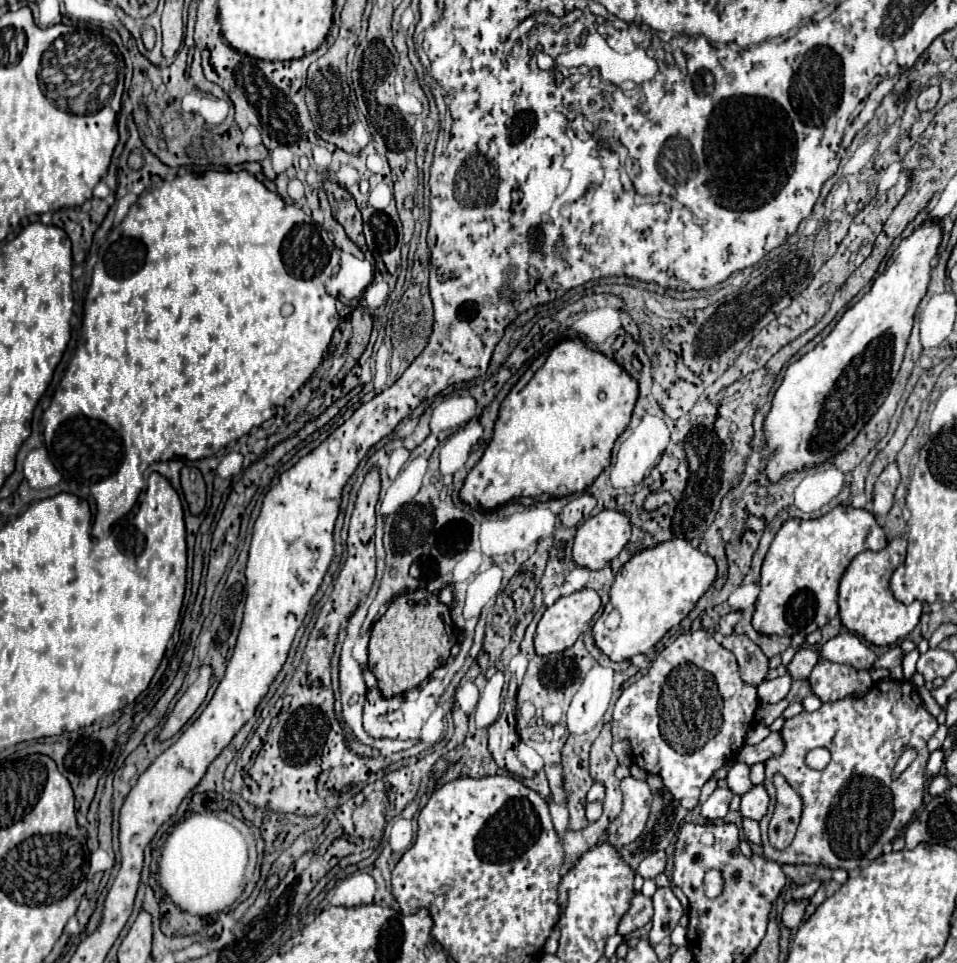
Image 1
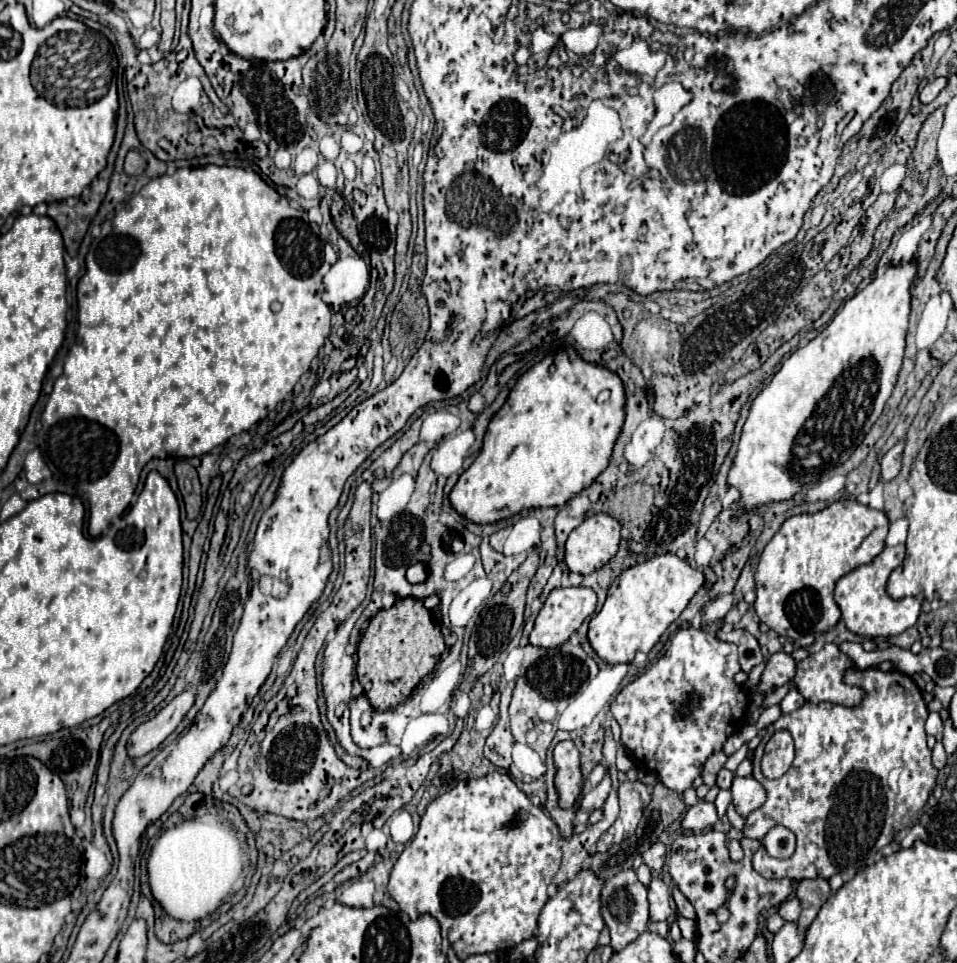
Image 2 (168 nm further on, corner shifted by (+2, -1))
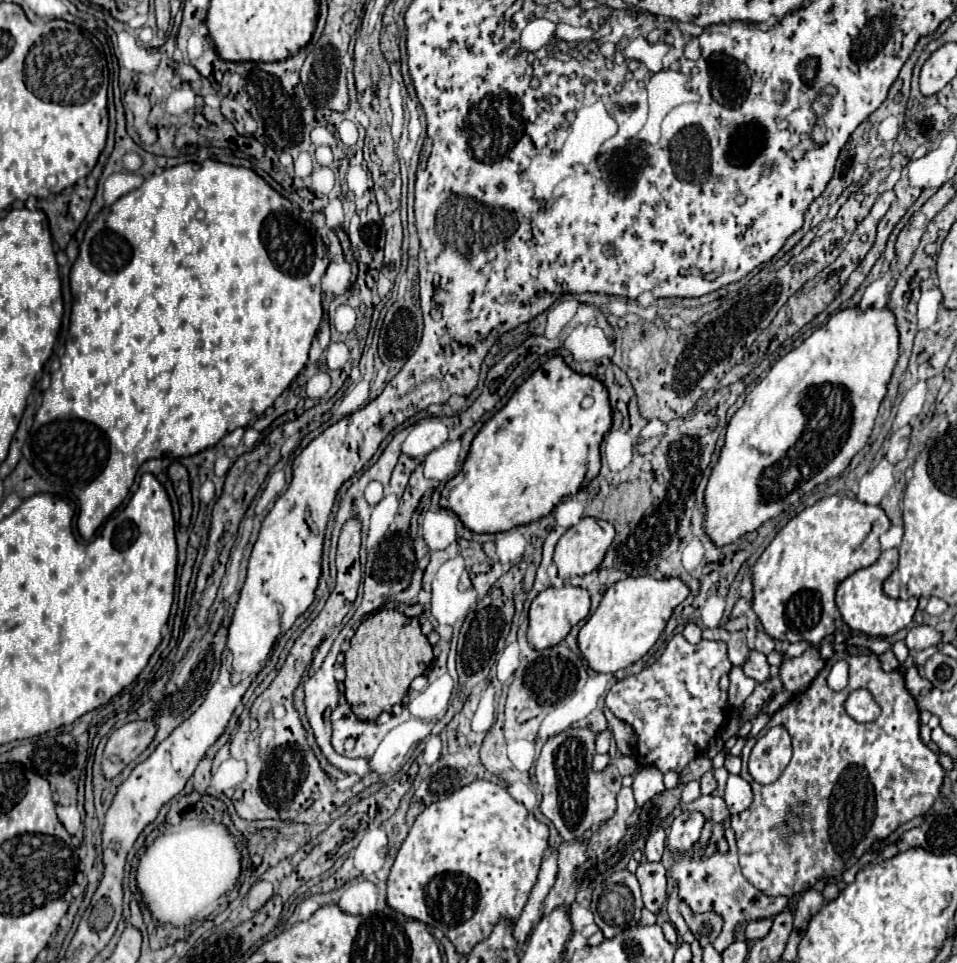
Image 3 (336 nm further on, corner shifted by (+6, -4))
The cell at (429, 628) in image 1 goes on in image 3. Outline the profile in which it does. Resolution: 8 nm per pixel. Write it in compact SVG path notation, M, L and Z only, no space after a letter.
M384 608L366 618L352 636L350 648L344 652L344 696L360 720L376 720L382 712L390 712L402 702L410 682L428 670L434 658L432 644L412 622L402 612Z

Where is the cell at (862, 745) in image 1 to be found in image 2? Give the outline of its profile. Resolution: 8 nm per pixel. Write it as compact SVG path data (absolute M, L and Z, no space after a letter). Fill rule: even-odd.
M870 667L864 671L848 669L844 675L844 683L860 687L864 691L864 697L856 707L832 705L832 703L818 703L818 705L804 703L804 707L796 709L794 713L782 715L776 723L768 725L768 735L765 735L753 753L754 779L764 785L768 797L760 809L756 809L746 817L744 835L762 841L762 837L774 825L784 825L796 835L796 851L790 859L772 859L764 847L760 847L754 853L752 859L754 869L768 879L770 877L788 877L792 881L814 879L814 877L830 879L836 873L850 879L870 861L874 861L876 853L884 845L888 845L884 827L888 827L888 831L906 829L908 821L926 805L928 795L936 785L938 771L932 767L930 749L926 745L926 731L924 731L928 707L914 679L898 671L884 673L876 667ZM776 731L790 731L796 747L796 757L786 775L772 781L762 774L760 761L765 744ZM896 767L904 769L904 779L898 793L894 793L888 785L888 775Z

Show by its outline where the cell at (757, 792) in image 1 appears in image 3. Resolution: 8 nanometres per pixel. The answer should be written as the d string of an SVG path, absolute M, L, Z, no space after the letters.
M730 774L728 784L726 784L724 802L726 802L728 810L730 810L730 814L740 814L740 812L744 812L744 810L752 804L750 784L748 784L744 778Z

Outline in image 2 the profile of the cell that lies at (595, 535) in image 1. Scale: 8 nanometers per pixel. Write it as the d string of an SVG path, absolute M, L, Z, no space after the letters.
M596 513L586 517L586 521L578 525L566 541L566 567L580 575L588 575L604 567L618 551L622 539L620 529L622 525L612 515Z

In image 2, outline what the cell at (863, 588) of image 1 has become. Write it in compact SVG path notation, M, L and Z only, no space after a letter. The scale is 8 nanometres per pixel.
M904 545L884 547L884 551L878 557L874 557L872 563L852 569L836 583L834 597L842 611L842 619L852 633L862 635L862 637L894 637L894 635L904 633L916 623L922 601L918 597L906 597L902 601L896 601L886 593L886 581L890 573L898 565L902 565L904 555L906 555Z

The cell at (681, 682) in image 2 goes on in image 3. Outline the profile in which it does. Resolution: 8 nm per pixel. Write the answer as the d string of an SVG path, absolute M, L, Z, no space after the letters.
M674 634L662 656L650 668L642 670L640 674L618 680L610 688L606 696L606 706L614 712L614 716L618 716L620 720L624 720L634 728L638 736L640 766L656 766L660 772L668 772L668 770L680 772L692 758L702 754L708 740L712 736L718 736L726 720L728 694L718 688L718 680L722 674L728 674L730 668L732 662L728 660L724 642L700 640L698 644L690 644L682 634Z

